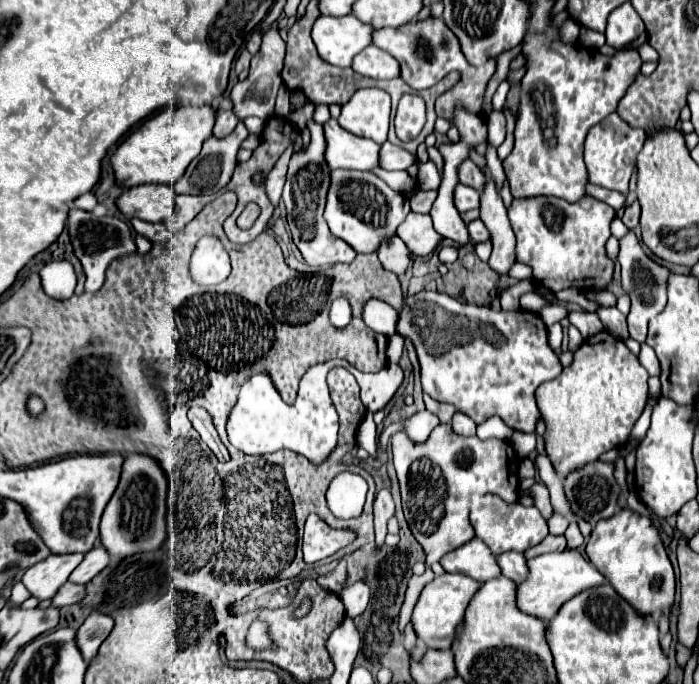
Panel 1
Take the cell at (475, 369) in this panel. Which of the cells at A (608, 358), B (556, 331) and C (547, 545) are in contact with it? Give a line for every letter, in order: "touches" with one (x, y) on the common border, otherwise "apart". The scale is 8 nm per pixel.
A: touches (538, 386)
B: touches (548, 342)
C: apart

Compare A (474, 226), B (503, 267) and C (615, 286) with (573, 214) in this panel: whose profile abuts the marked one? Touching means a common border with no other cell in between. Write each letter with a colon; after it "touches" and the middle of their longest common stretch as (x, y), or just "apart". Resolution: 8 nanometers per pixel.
A: apart
B: touches (513, 232)
C: touches (612, 275)

